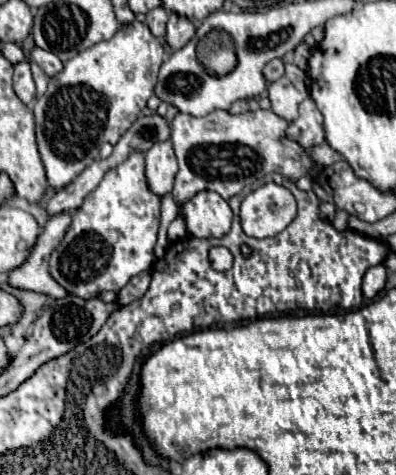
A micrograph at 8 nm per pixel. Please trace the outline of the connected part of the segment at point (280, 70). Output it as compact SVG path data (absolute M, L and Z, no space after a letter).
M282 59L270 61L270 65L266 65L264 73L266 73L266 79L268 79L268 81L276 81L278 77L284 75L284 61L282 61Z

